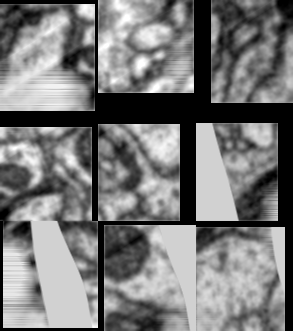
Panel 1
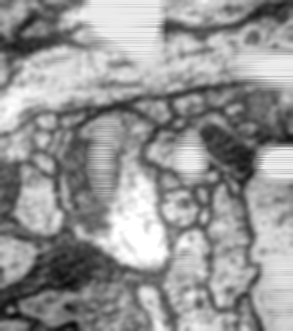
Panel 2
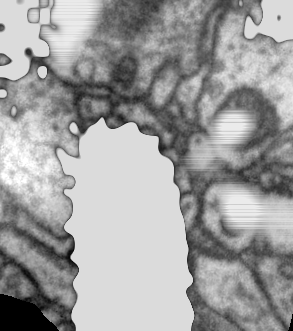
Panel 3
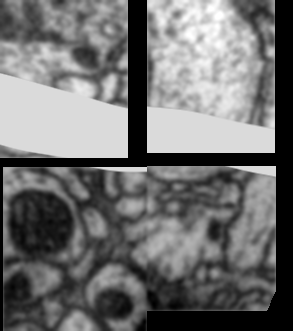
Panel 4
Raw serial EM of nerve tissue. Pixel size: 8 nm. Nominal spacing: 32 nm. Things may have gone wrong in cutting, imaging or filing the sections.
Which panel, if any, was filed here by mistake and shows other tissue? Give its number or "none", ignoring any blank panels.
2

